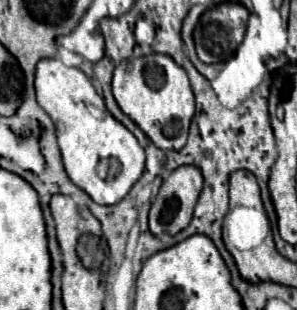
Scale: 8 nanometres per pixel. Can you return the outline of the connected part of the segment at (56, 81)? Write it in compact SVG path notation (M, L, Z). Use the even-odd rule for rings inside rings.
M42 59L36 67L34 85L36 85L38 105L50 115L50 119L56 125L56 137L68 177L82 191L86 191L98 205L114 205L120 199L124 199L144 171L144 159L146 159L144 149L138 145L136 137L106 111L104 99L96 93L92 81L78 67L68 67L58 59Z

